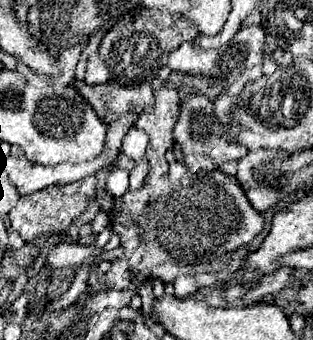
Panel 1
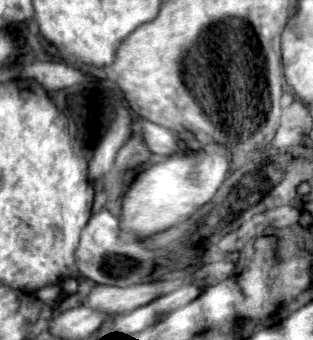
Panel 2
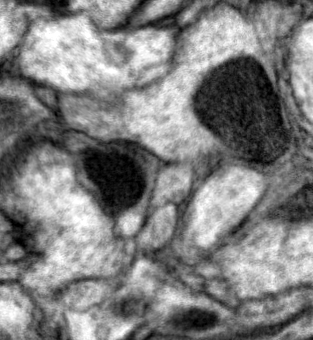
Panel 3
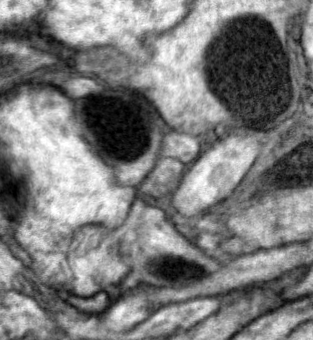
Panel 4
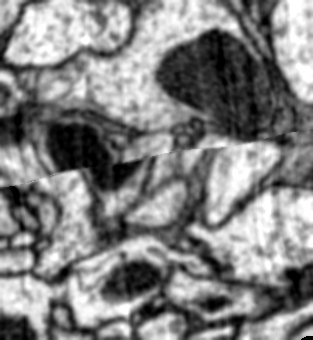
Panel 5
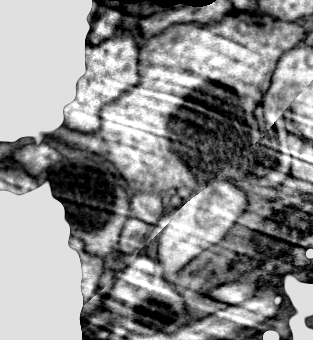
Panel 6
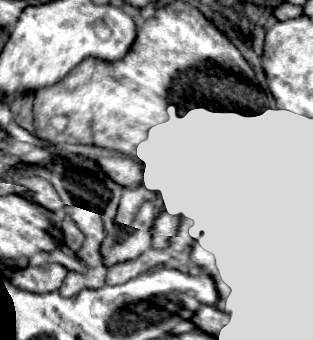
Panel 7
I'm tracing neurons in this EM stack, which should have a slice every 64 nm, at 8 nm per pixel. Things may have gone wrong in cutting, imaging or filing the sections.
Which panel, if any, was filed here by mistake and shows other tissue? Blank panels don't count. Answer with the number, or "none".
1

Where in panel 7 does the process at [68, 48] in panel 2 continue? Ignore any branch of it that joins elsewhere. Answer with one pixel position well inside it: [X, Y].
[47, 41]

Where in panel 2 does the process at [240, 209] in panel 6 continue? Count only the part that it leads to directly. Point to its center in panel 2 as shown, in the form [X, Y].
[192, 183]

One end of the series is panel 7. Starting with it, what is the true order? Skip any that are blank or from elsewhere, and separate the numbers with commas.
7, 5, 3, 4, 6, 2

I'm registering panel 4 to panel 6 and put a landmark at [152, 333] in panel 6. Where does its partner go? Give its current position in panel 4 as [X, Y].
[159, 285]

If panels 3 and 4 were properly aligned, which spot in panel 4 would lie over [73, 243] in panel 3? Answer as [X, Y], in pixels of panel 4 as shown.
[66, 194]

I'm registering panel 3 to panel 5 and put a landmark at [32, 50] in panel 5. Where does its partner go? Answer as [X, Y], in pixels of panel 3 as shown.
[43, 63]

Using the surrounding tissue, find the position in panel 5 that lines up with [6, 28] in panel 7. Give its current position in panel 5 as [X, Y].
[5, 19]

